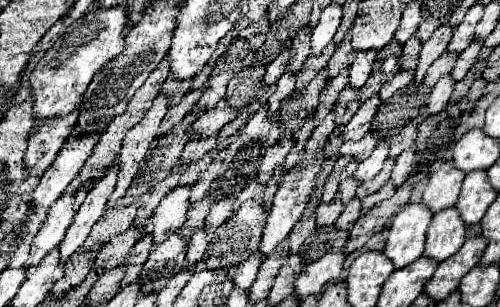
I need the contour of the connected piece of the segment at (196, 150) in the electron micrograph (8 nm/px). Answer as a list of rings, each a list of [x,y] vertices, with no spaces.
[[[194,136],[184,147],[180,163],[188,163],[201,159],[207,152],[216,146],[216,136]]]

